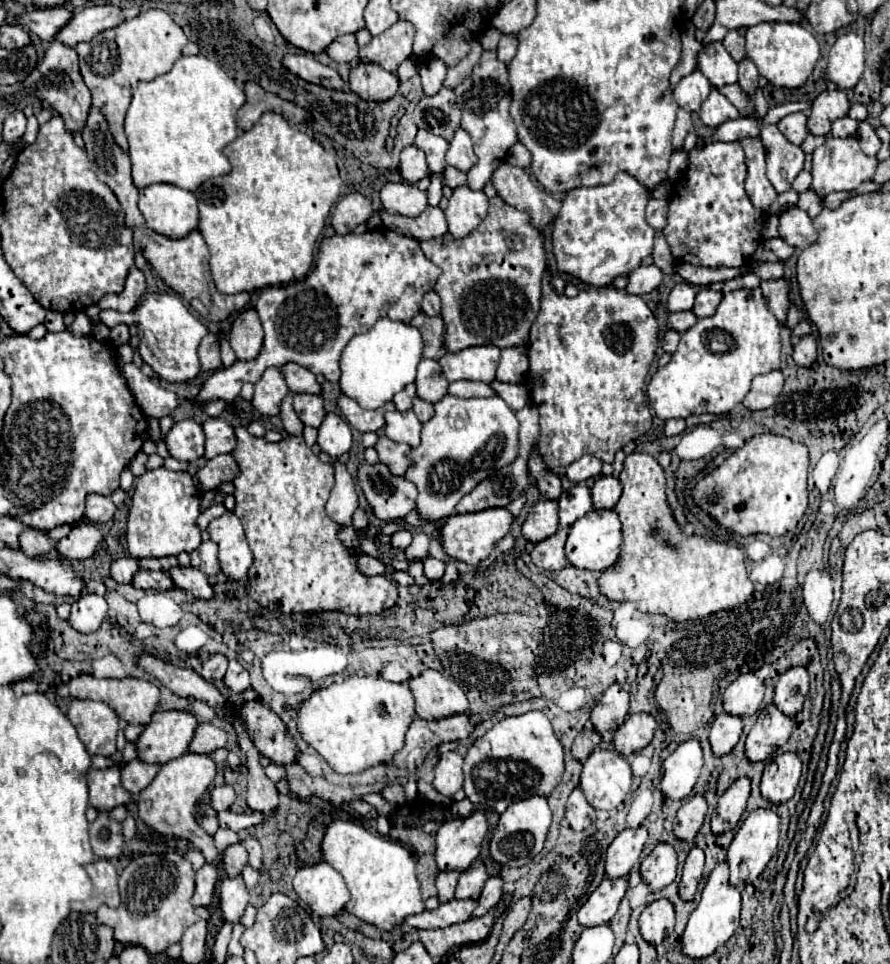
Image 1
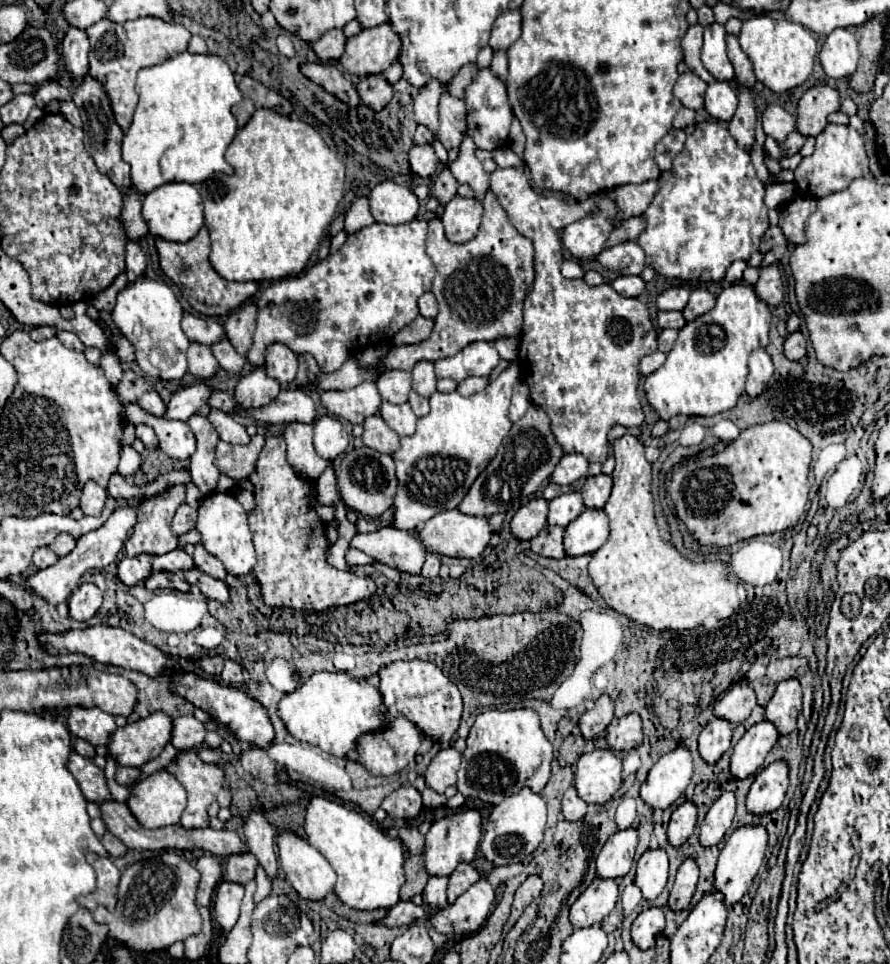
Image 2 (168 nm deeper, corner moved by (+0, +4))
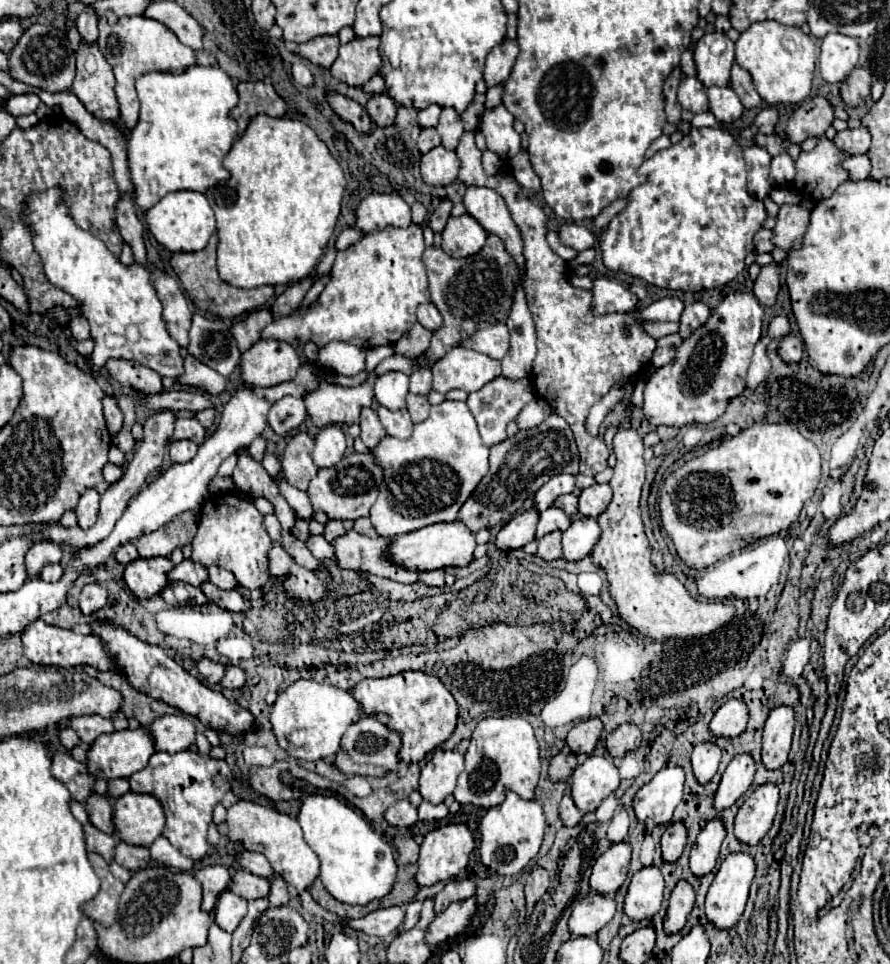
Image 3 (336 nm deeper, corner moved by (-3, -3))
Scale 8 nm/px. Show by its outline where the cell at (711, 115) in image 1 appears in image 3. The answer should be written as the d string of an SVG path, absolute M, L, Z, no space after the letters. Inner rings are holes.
M710 86L706 88L708 100L710 100L710 112L722 122L722 124L732 124L738 120L744 112L744 106L740 98L734 94L730 86Z

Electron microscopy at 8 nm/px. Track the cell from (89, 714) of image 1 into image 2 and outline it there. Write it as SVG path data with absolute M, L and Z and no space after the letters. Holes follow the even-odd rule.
M73 707L67 717L67 727L73 737L85 739L91 745L109 745L111 735L117 731L115 717L97 707Z

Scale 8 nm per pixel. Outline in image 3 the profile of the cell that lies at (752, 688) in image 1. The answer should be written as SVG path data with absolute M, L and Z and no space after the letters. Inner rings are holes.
M740 700L724 702L710 720L710 732L722 738L740 736L748 722L748 708Z

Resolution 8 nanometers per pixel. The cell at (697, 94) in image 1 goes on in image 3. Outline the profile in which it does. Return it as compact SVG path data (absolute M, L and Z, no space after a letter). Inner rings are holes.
M686 76L680 86L678 86L678 102L682 108L698 114L698 112L708 112L708 98L706 98L706 88L698 78Z

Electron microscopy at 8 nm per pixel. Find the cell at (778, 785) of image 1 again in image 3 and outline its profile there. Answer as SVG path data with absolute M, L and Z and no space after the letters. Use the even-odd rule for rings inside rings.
M764 784L756 788L734 818L734 836L748 846L758 844L770 830L778 806L778 786Z

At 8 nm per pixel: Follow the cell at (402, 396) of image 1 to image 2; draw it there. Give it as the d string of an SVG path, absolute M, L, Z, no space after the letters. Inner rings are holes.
M389 371L389 375L381 375L381 379L377 379L377 389L383 401L401 405L407 401L407 395L411 391L411 373L409 371Z

